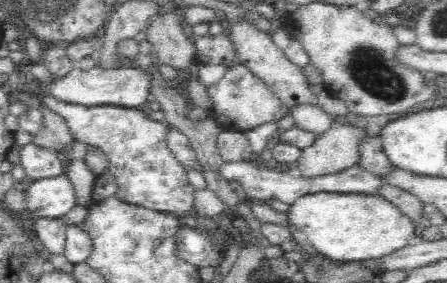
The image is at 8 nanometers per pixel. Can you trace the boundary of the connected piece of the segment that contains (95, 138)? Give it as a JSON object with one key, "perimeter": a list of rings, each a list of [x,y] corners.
{"perimeter":[[[53,95],[43,96],[42,101],[65,119],[75,142],[99,147],[105,152],[108,169],[116,180],[115,195],[119,200],[151,210],[170,212],[176,217],[192,213],[195,188],[189,184],[183,165],[177,162],[165,143],[169,132],[165,121],[153,121],[134,108],[75,104]]]}

